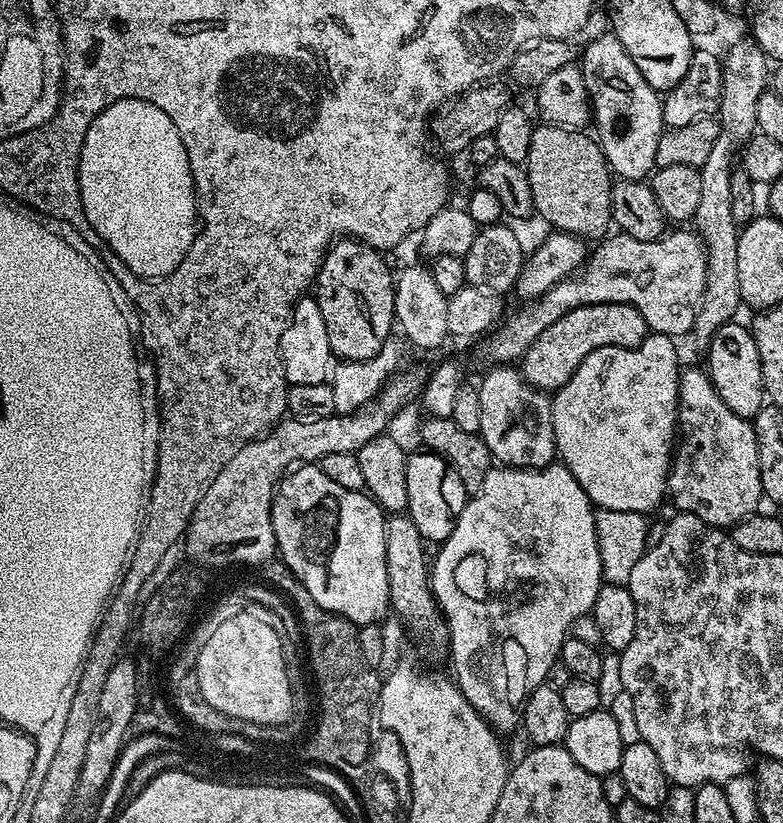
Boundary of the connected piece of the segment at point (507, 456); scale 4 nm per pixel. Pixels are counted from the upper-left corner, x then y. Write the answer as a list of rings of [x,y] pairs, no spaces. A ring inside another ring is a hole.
[[[492,366],[478,380],[482,402],[482,426],[478,435],[486,442],[493,461],[509,468],[547,468],[557,459],[552,401],[547,391],[536,388],[516,366]]]

